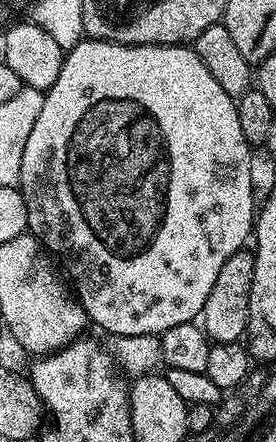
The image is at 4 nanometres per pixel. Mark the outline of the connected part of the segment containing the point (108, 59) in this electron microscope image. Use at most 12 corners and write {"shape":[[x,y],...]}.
{"shape":[[189,46],[65,52],[17,188],[93,326],[193,323],[255,230]]}

